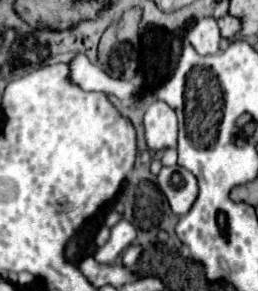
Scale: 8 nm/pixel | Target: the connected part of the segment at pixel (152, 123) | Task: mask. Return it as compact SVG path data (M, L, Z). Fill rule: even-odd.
M154 102L144 116L144 136L150 150L176 148L178 120L174 110L164 102Z

